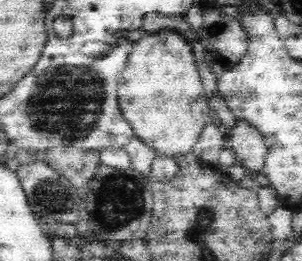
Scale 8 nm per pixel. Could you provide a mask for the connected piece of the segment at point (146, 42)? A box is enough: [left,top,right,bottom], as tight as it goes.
[117,30,212,157]

